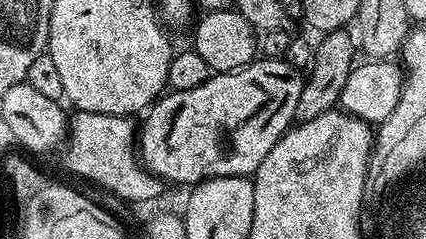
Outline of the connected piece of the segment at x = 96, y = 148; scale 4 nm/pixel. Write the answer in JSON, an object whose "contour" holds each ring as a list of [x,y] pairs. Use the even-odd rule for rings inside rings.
{"contour":[[[76,110],[68,120],[63,150],[65,164],[78,177],[85,178],[85,183],[120,197],[126,203],[152,202],[166,189],[164,179],[155,178],[145,170],[138,157],[138,126],[131,117]]]}

